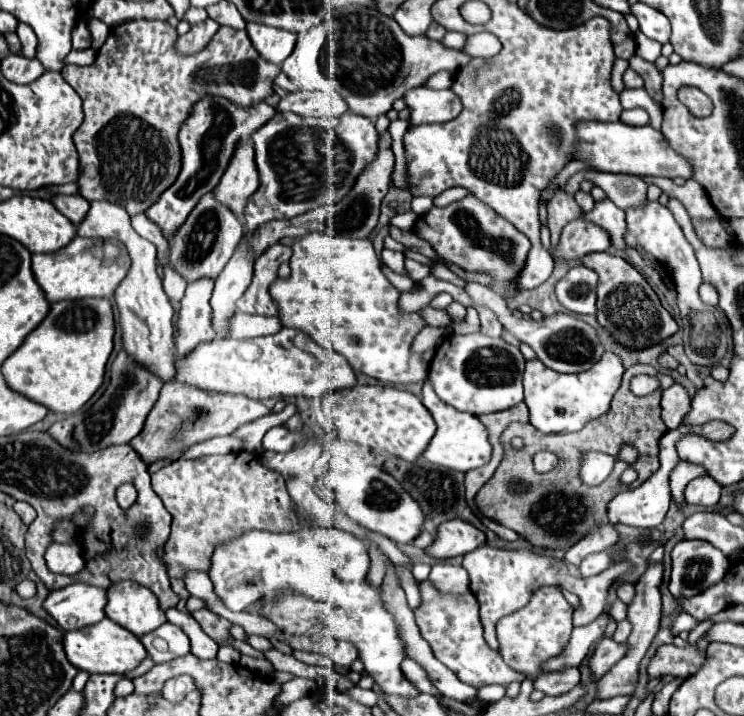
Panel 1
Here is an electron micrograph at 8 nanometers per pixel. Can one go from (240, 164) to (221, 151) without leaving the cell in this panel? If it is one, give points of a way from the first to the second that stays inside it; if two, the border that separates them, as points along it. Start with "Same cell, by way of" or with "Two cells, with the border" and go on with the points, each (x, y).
Two cells, with the border (214, 191), (221, 177), (223, 177), (229, 161), (232, 159), (237, 143), (241, 139), (250, 138)

